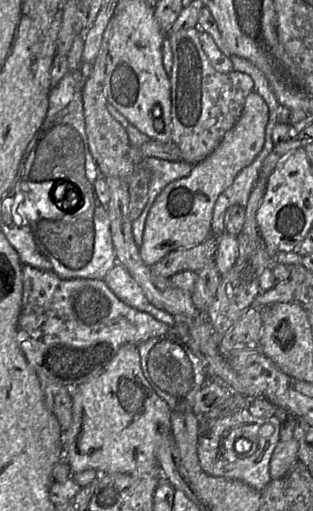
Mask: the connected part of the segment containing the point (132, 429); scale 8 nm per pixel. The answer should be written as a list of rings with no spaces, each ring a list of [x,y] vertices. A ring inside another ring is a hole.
[[[127,343],[122,345],[109,364],[103,369],[103,371],[96,377],[92,378],[90,381],[80,385],[73,391],[73,420],[70,429],[64,433],[64,457],[63,459],[67,461],[70,465],[73,473],[80,473],[85,470],[93,469],[98,471],[100,474],[108,473],[127,473],[136,476],[149,476],[149,475],[159,475],[160,469],[156,459],[156,448],[159,441],[163,436],[172,433],[171,429],[171,416],[172,411],[169,408],[166,401],[159,397],[154,390],[151,388],[149,382],[141,368],[140,354],[138,345]]]

